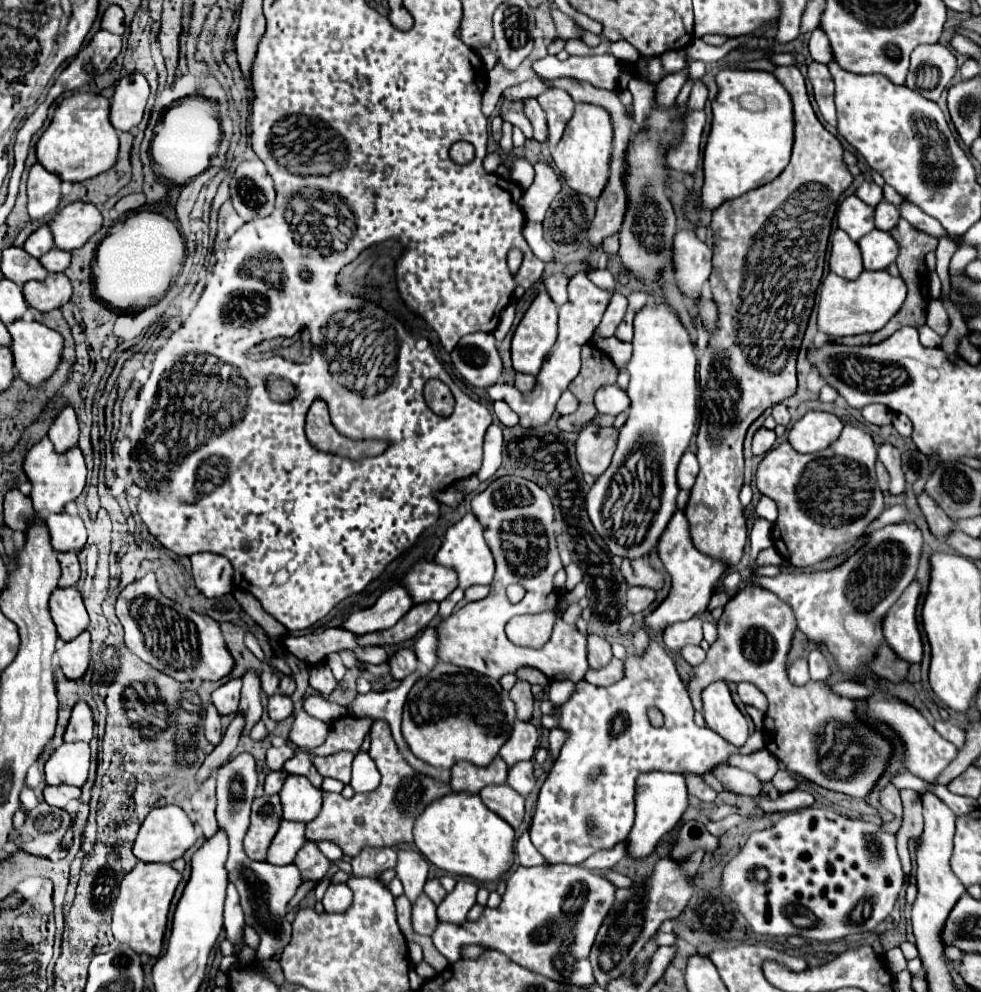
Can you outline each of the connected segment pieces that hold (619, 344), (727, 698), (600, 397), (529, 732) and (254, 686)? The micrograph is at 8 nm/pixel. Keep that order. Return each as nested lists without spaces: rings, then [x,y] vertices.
[[[593,335],[593,341],[597,341],[599,349],[609,353],[611,361],[623,369],[623,365],[631,359],[631,343],[623,343],[623,341],[617,341],[615,337],[609,337],[609,339],[599,339],[597,335]]]
[[[713,681],[703,689],[703,719],[709,729],[733,745],[741,745],[749,737],[749,725],[733,703],[725,681]]]
[[[605,385],[595,395],[595,407],[599,413],[609,413],[615,417],[629,407],[629,397],[617,385]]]
[[[515,721],[511,737],[501,747],[499,755],[507,765],[519,763],[519,761],[529,761],[529,759],[533,759],[537,739],[539,739],[539,735],[537,735],[535,725],[531,725],[529,721]]]
[[[247,671],[243,677],[243,689],[241,689],[241,703],[239,711],[245,717],[245,731],[251,731],[253,725],[261,719],[261,685],[259,677],[253,671]]]

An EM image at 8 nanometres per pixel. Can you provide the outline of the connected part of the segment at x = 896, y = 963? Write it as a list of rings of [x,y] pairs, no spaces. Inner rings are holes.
[[[899,947],[887,951],[887,953],[885,953],[885,961],[887,961],[887,967],[889,967],[889,971],[891,971],[893,975],[897,975],[897,973],[901,973],[901,971],[907,969],[907,959],[903,957],[903,953],[901,953]]]

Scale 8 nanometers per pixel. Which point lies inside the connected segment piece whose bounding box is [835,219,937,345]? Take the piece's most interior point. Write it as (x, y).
(913, 244)

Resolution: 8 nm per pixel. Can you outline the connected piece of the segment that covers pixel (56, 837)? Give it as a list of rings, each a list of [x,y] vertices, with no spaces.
[[[39,803],[27,813],[19,835],[13,837],[17,849],[35,855],[49,857],[61,843],[65,831],[71,827],[71,817],[67,811]]]

